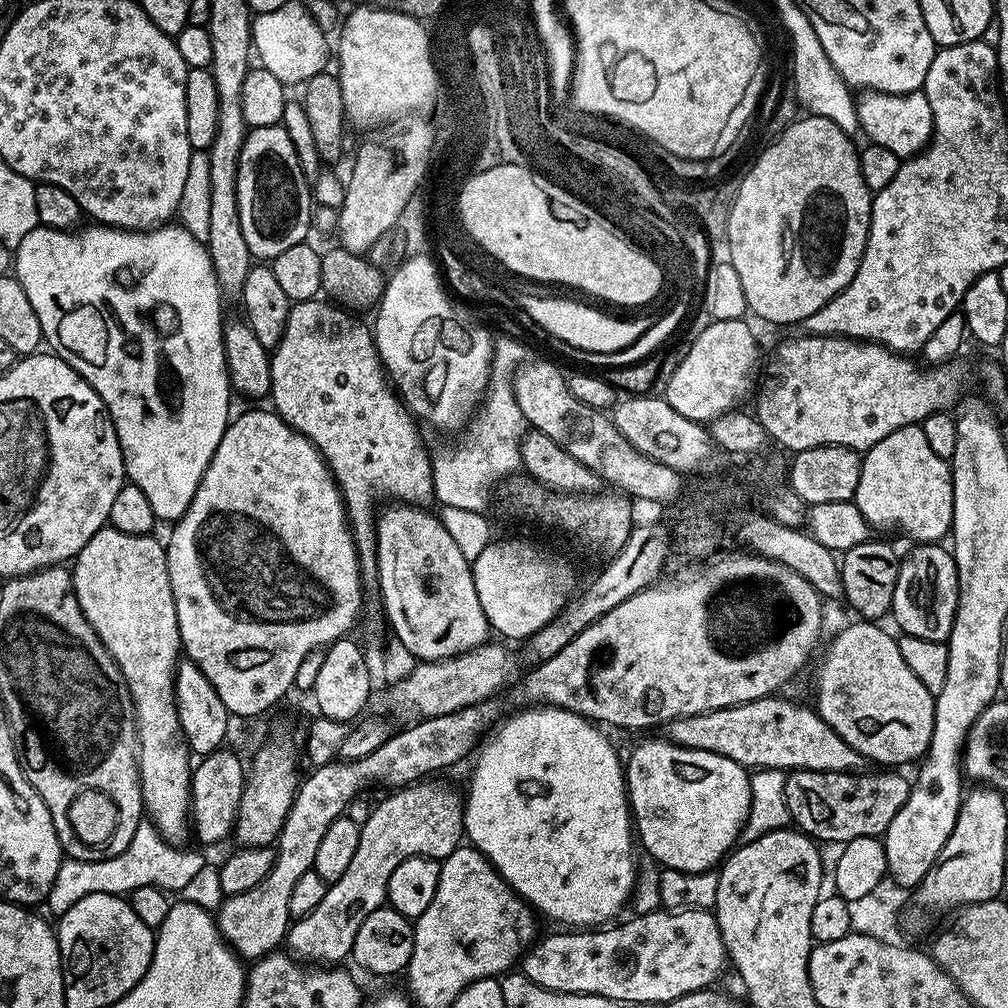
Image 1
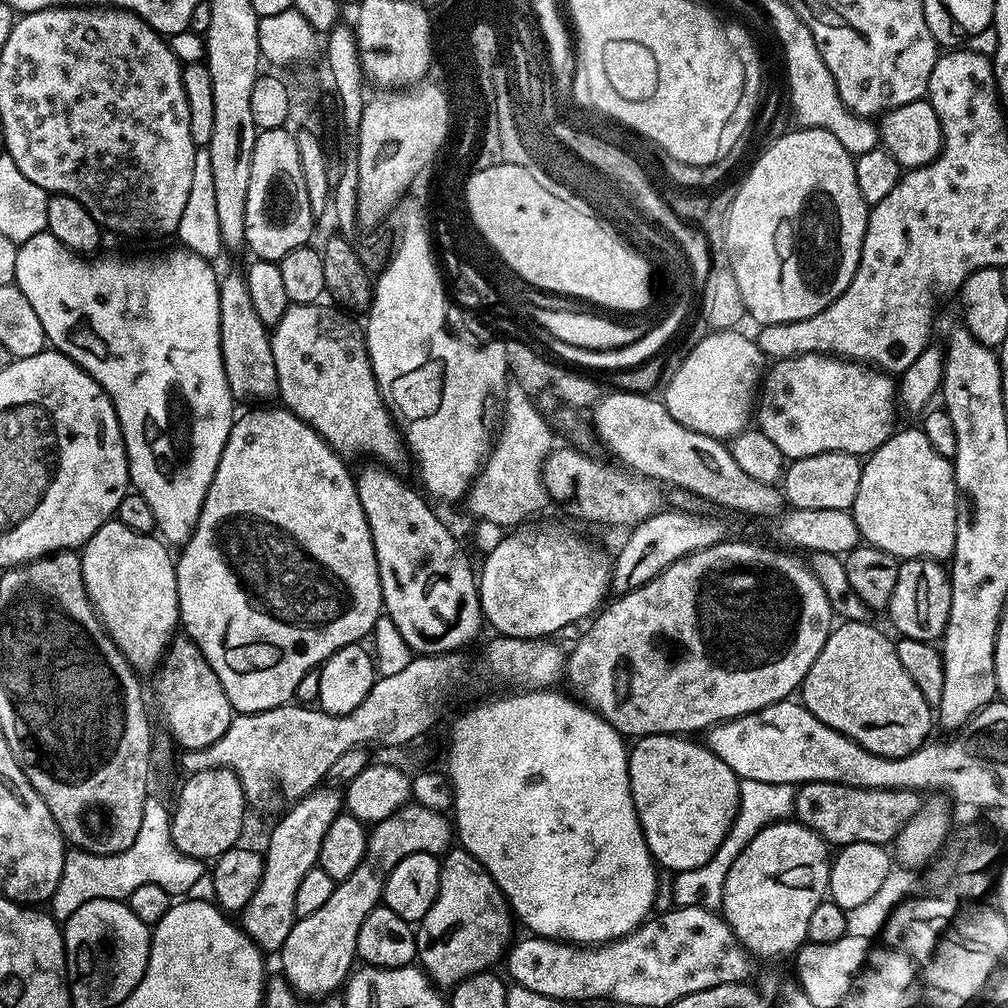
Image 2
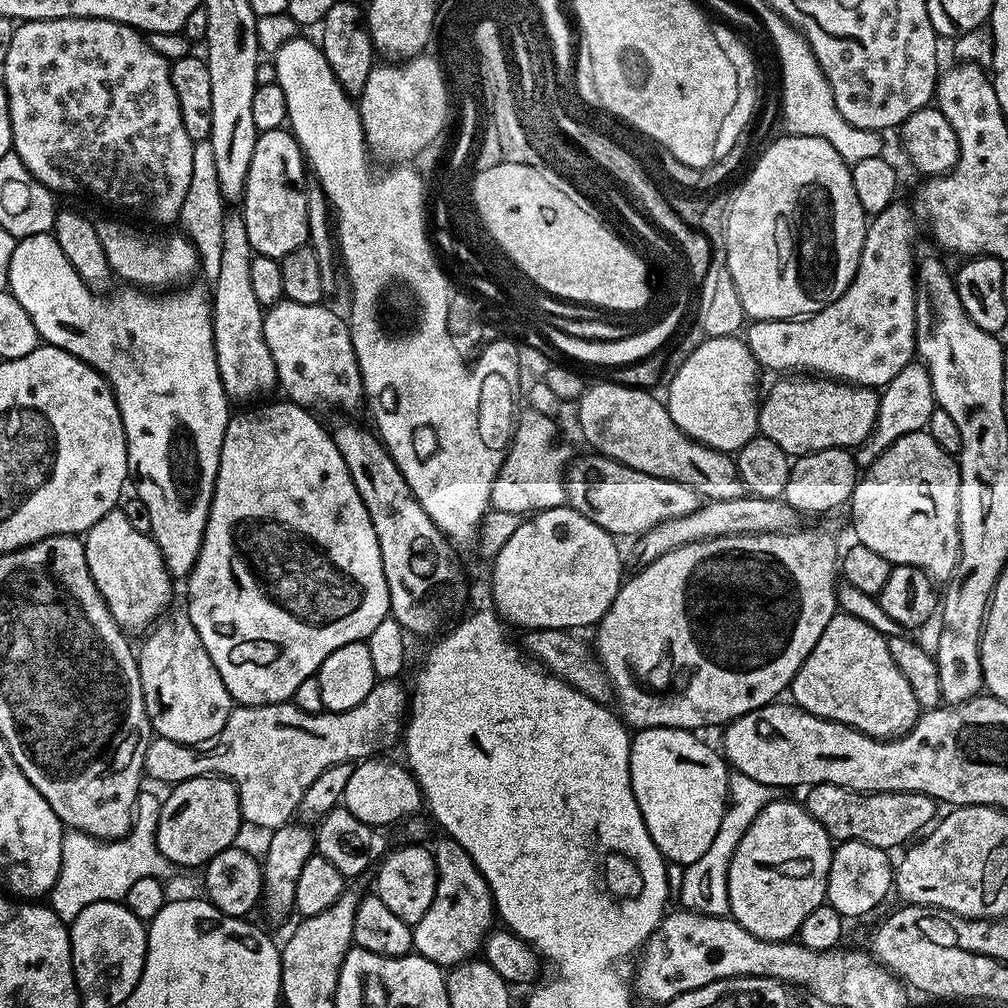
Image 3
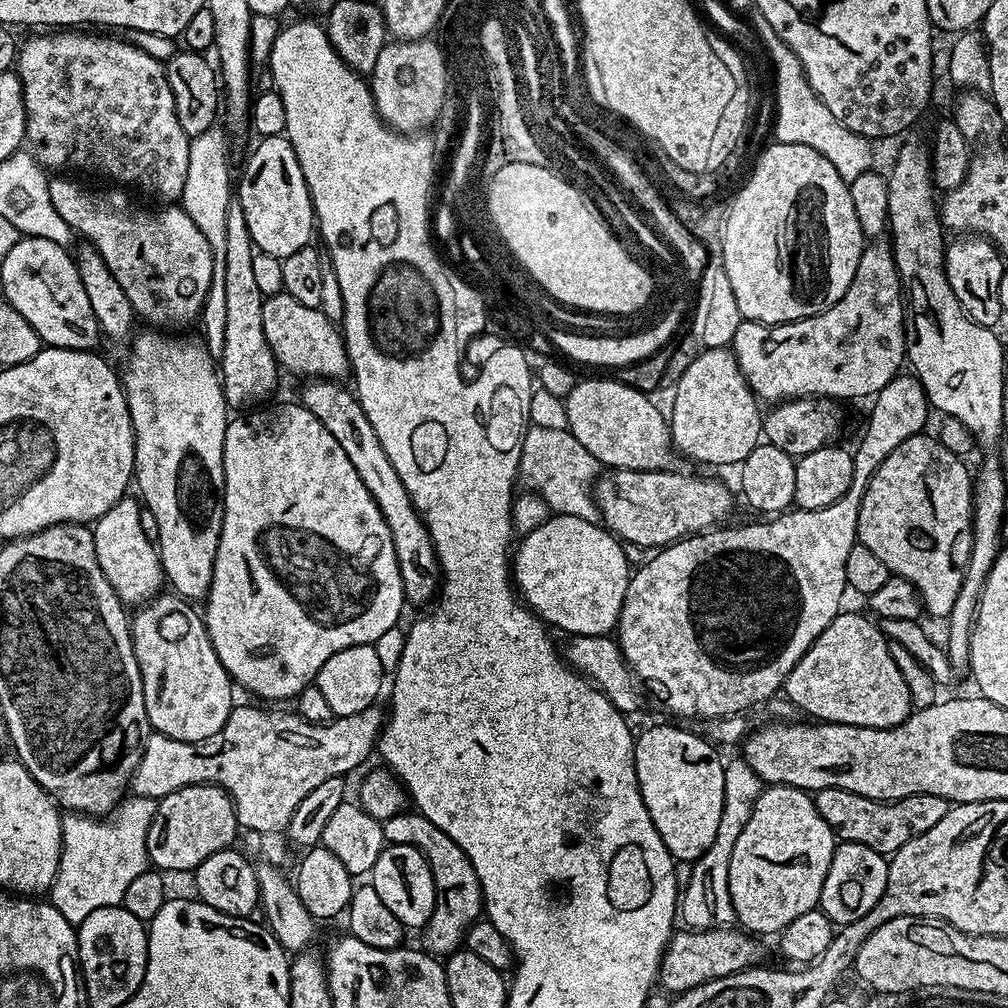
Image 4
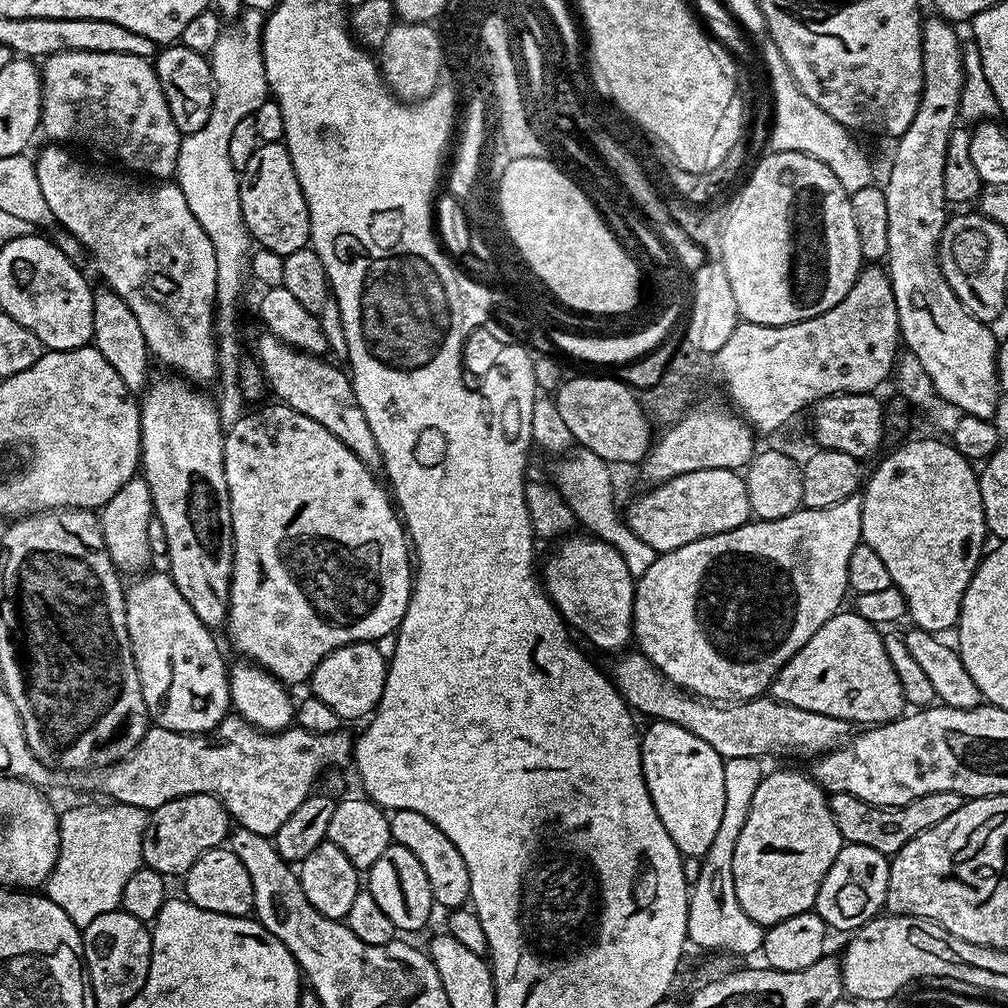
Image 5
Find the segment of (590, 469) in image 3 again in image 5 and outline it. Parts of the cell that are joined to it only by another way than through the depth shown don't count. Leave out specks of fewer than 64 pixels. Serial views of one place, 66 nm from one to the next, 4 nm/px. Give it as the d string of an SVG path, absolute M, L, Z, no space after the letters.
M704 469L670 477L664 483L648 488L626 511L626 523L646 546L654 546L657 554L678 550L686 542L698 542L710 534L734 530L753 519L750 494L739 471Z

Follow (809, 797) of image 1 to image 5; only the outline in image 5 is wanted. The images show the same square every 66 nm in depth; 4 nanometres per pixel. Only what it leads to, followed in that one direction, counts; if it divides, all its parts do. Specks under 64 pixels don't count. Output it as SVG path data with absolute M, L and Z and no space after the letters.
M938 790L938 794L922 794L909 804L897 808L879 808L870 802L862 802L862 798L854 798L854 794L831 793L828 805L838 822L838 830L842 838L849 844L870 846L885 854L894 854L910 842L910 838L918 838L922 830L930 830L930 826L938 826L945 818L950 818L954 810L964 805L965 797L954 794L954 790Z

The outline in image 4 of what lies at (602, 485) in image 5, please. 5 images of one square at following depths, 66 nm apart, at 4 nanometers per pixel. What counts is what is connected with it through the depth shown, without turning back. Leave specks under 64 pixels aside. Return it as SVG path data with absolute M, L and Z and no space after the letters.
M529 427L520 451L518 480L529 493L536 493L548 504L553 513L574 518L586 518L586 522L600 520L600 507L596 504L594 485L601 475L602 466L574 438L567 428L544 429Z

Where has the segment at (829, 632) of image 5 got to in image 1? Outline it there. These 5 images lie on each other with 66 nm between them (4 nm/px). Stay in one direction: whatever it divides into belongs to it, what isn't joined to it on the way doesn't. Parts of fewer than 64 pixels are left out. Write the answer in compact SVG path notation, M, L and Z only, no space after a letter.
M856 622L860 624L848 624L836 637L832 640L832 645L824 652L824 661L820 664L820 670L816 674L816 704L815 711L819 712L822 719L828 723L832 729L839 734L842 739L858 754L862 754L865 761L874 763L876 766L900 766L896 764L908 764L911 760L919 761L925 755L930 746L930 738L934 734L934 706L936 698L930 694L930 690L926 690L926 686L922 686L922 682L918 682L918 678L914 678L914 674L910 671L910 666L906 666L906 662L902 659L902 650L898 650L898 639L895 635L891 636L886 629L880 628L876 622Z

